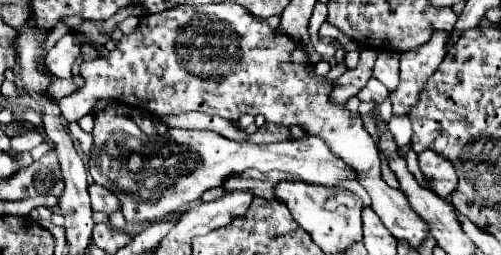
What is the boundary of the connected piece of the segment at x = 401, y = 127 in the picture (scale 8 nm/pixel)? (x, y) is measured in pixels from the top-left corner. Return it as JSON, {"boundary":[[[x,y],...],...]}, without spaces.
{"boundary":[[[393,116],[389,120],[389,130],[393,132],[397,144],[409,144],[409,140],[411,140],[411,120],[409,120],[409,116],[403,116],[403,118]]]}

